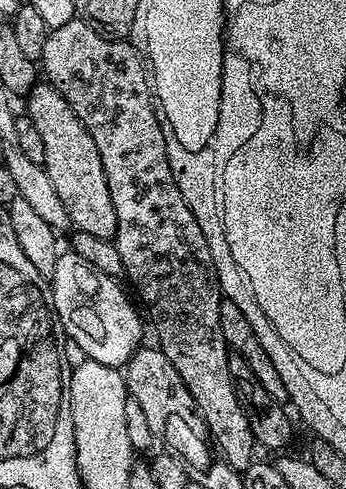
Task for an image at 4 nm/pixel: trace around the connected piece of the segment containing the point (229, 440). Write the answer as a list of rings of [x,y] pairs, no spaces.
[[[76,19],[48,32],[41,73],[47,76],[44,77],[46,84],[58,91],[65,103],[69,103],[69,107],[73,107],[77,119],[85,123],[89,135],[93,135],[93,143],[97,143],[101,167],[105,167],[105,179],[109,183],[109,195],[113,195],[113,211],[117,211],[117,231],[113,238],[117,255],[121,255],[126,280],[131,280],[130,288],[139,292],[138,300],[143,300],[151,312],[151,321],[159,336],[157,348],[163,352],[165,359],[169,359],[169,363],[173,363],[173,367],[177,367],[181,383],[189,387],[195,409],[207,425],[208,438],[221,451],[229,467],[240,471],[248,469],[256,460],[257,444],[250,431],[246,413],[235,394],[234,379],[229,373],[229,350],[225,335],[221,335],[221,294],[213,255],[167,162],[167,134],[153,100],[145,61],[130,40],[114,41],[102,37],[93,31],[93,27]]]

